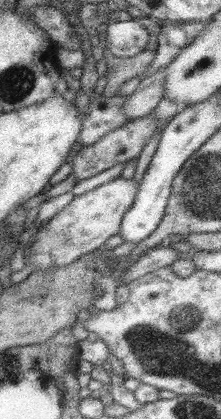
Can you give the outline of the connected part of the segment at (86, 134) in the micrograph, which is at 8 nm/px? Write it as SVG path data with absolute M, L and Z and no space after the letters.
M102 94L95 97L89 104L89 110L81 115L81 129L76 143L83 147L93 144L107 132L127 124L129 118L121 113L126 98L119 95L105 97Z

